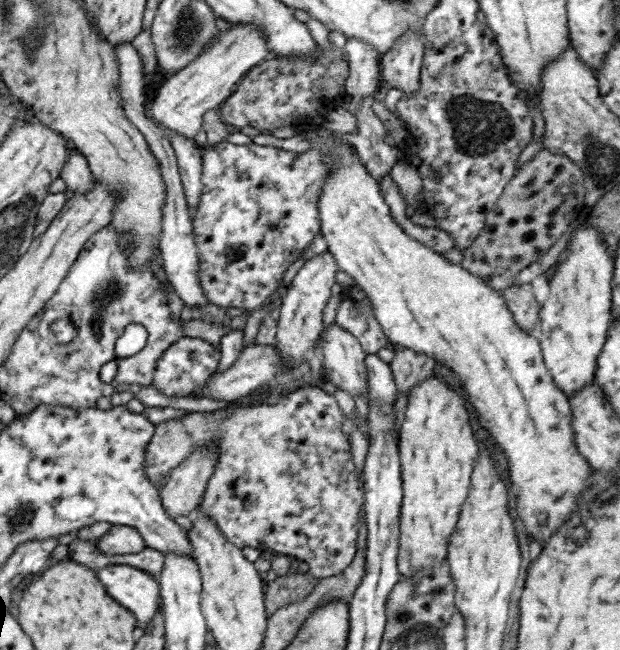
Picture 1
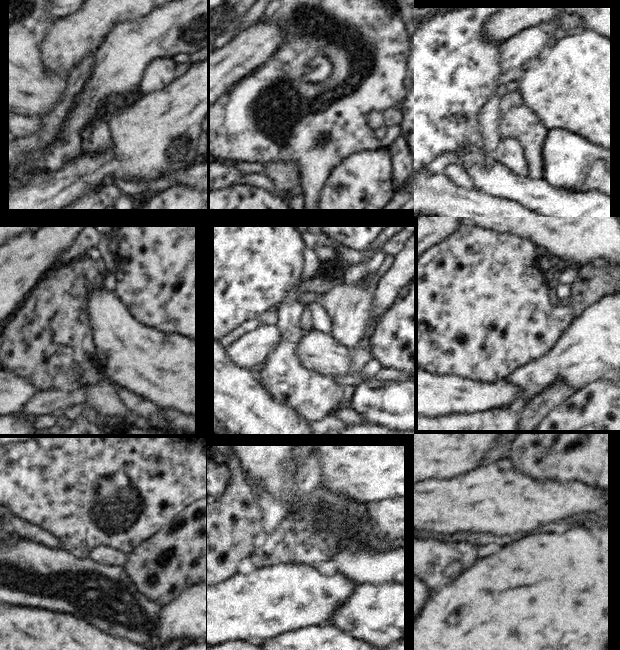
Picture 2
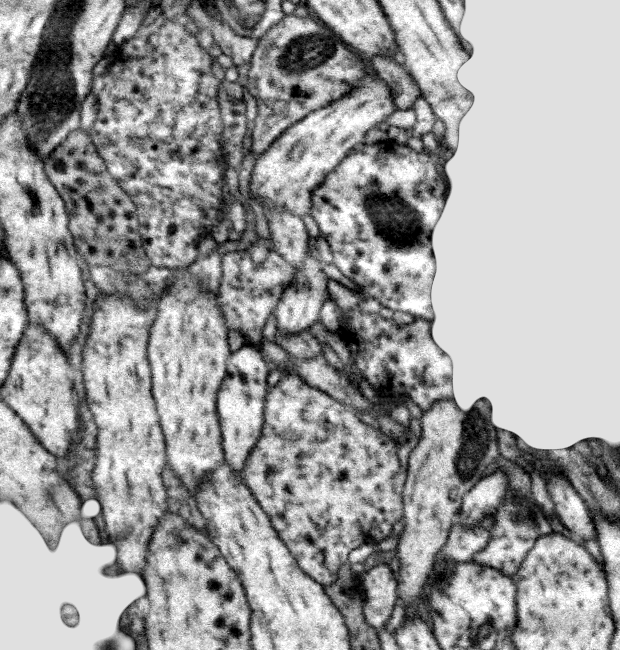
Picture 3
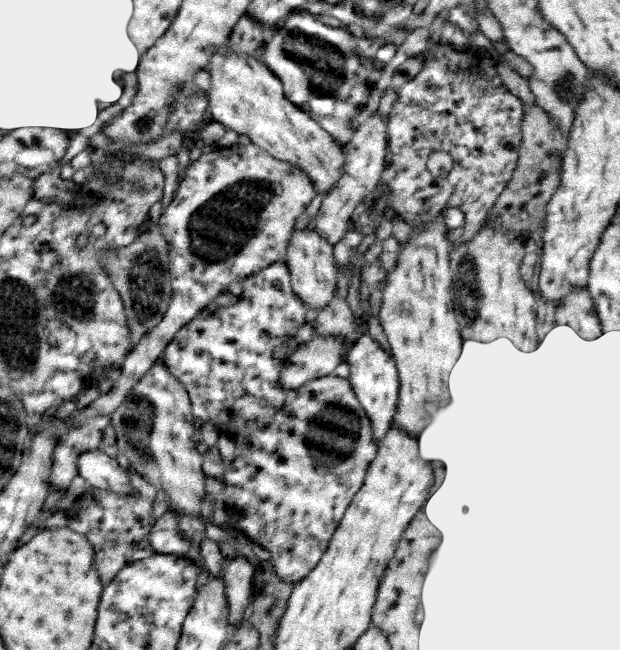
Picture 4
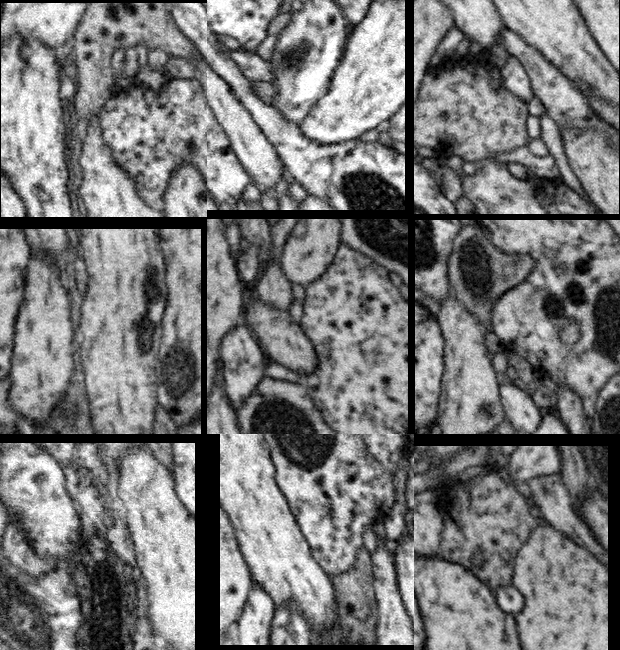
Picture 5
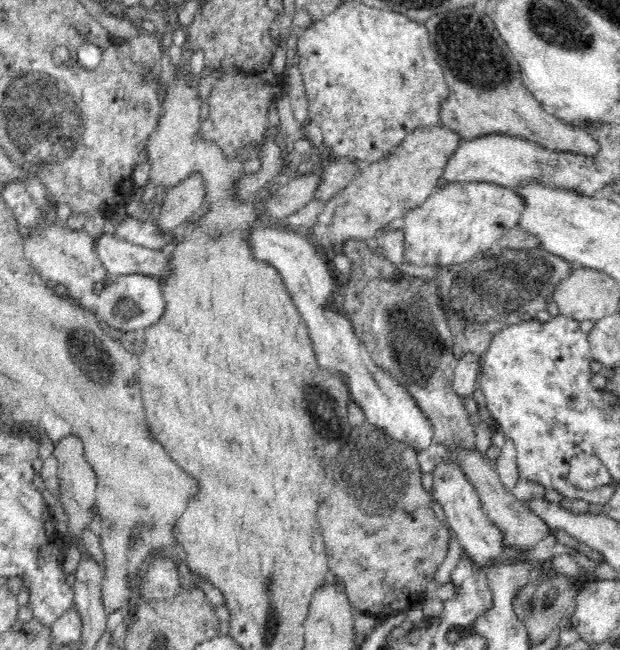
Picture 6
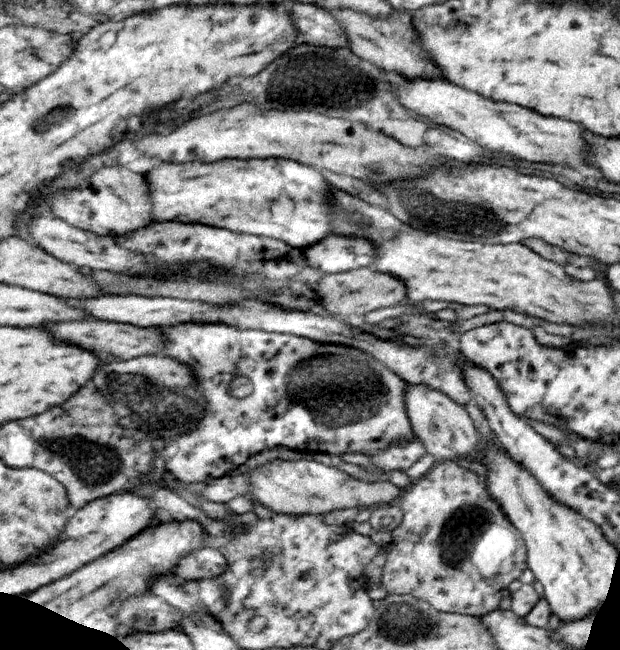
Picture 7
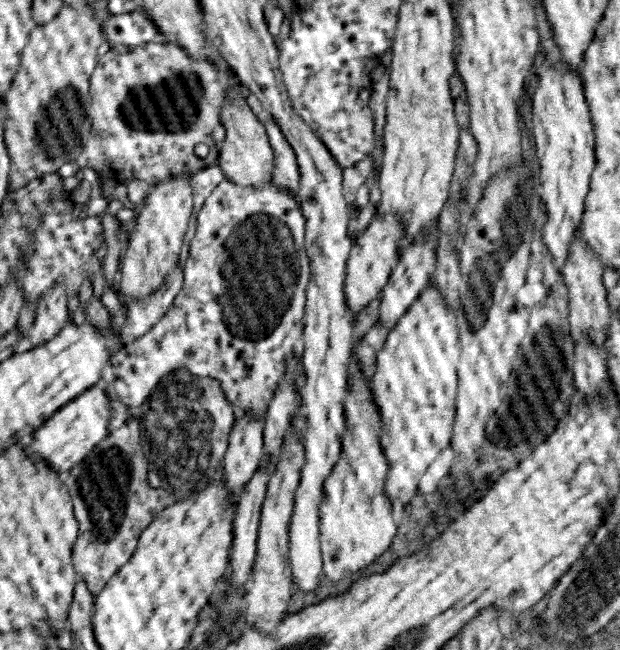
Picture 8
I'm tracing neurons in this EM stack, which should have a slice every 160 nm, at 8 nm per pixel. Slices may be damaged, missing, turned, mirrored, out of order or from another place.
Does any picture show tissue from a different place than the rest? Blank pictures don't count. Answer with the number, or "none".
6

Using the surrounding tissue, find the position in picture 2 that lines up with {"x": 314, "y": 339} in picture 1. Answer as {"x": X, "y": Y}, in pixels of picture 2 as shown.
{"x": 331, "y": 340}

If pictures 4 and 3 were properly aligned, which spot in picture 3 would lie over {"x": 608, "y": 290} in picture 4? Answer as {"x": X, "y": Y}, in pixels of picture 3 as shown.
{"x": 11, "y": 290}

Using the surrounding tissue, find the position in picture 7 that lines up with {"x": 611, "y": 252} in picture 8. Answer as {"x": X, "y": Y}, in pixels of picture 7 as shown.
{"x": 482, "y": 67}

